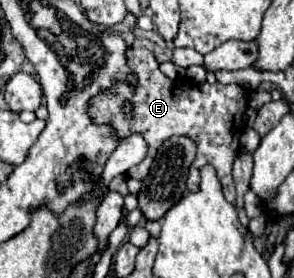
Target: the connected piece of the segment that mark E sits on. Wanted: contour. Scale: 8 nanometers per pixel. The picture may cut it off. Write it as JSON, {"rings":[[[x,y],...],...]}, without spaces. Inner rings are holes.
{"rings":[[[128,48],[126,50],[126,64],[130,72],[136,76],[136,86],[128,82],[120,82],[120,114],[104,114],[106,124],[116,132],[118,138],[130,136],[140,132],[148,142],[148,154],[142,164],[132,166],[128,170],[130,178],[144,180],[148,176],[150,164],[156,156],[156,150],[164,140],[170,136],[190,136],[198,144],[196,160],[192,162],[188,174],[188,190],[196,192],[200,188],[200,168],[210,164],[216,168],[218,178],[222,184],[228,184],[228,190],[222,190],[226,200],[234,204],[234,182],[232,182],[232,162],[240,152],[238,136],[244,130],[244,110],[248,104],[248,94],[238,84],[192,84],[188,80],[170,80],[159,69],[159,63],[153,53],[146,48]],[[132,100],[132,116],[126,118],[122,112],[122,102]]]}

